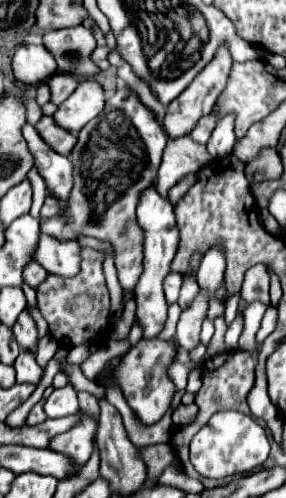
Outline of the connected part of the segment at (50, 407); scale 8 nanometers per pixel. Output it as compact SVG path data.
M68 383L64 389L54 389L54 393L44 403L44 411L50 419L78 413L78 397L72 385Z

